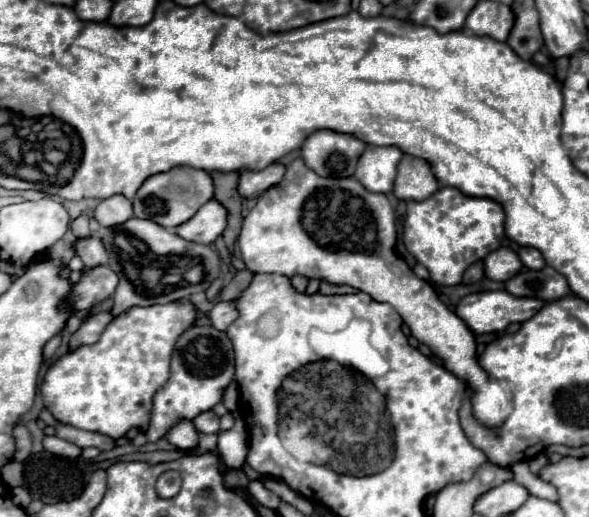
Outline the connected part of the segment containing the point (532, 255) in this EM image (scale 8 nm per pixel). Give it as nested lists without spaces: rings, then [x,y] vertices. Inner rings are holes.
[[[522,247],[522,249],[518,251],[518,255],[520,255],[520,261],[524,263],[524,267],[528,267],[528,269],[532,269],[532,271],[540,271],[540,269],[546,265],[544,259],[542,259],[542,253],[536,251],[536,249]]]

